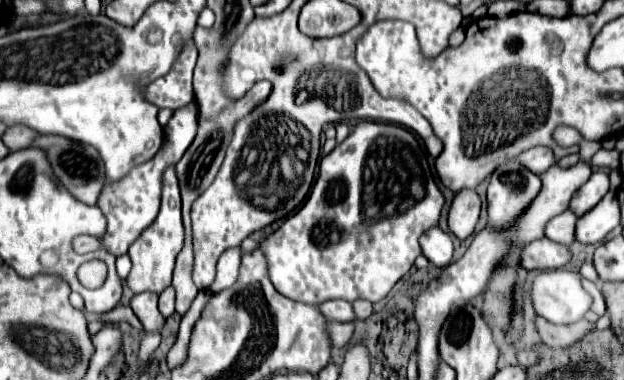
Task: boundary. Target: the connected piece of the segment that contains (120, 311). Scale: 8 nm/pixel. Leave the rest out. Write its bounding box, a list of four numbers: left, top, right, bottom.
[102,305,143,332]

